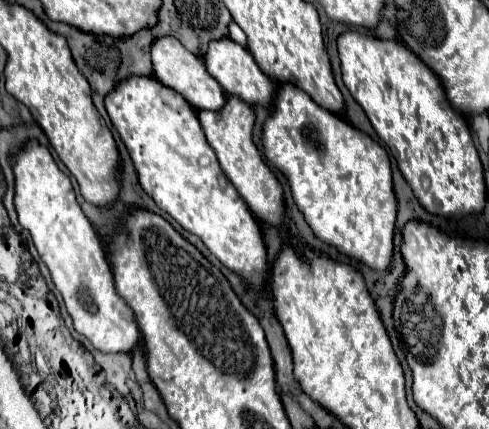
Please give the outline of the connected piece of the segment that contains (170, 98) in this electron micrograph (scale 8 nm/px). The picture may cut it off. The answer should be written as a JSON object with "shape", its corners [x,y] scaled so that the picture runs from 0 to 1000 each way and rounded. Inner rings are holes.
{"shape":[[[272,175],[247,189],[247,198],[239,198],[239,207],[231,207],[231,217],[215,226],[215,254],[264,352],[292,445],[321,473],[321,483],[346,497],[378,538],[403,548],[464,627],[493,641],[509,664],[534,664],[546,627],[546,590],[534,557],[534,524],[526,520],[476,427],[460,413],[391,245],[358,207],[337,203],[317,179]]]}

